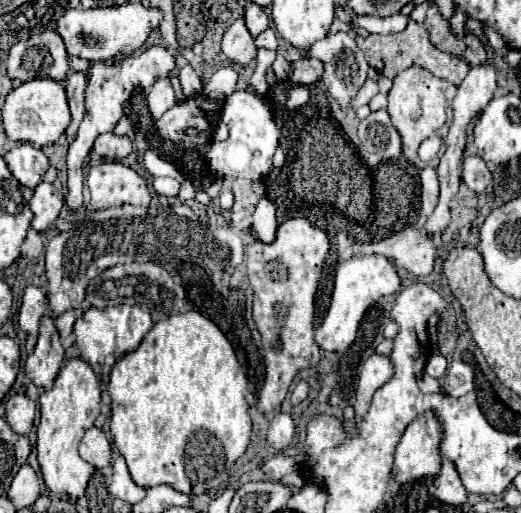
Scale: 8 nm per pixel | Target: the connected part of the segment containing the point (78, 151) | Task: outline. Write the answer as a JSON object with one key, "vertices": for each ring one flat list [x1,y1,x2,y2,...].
{"vertices":[[148,47,144,53,134,53,126,59,122,59,120,63,94,63,90,69,90,77,88,77,88,85,86,85,86,115,82,119,82,125,78,129,78,137,72,141,70,149,68,149,68,193,66,193,66,207,70,213,76,213,82,205,84,205,84,193,82,193,82,163,88,157,94,139,100,133,112,131,118,123,118,119,122,117,124,111,124,103,130,99,132,91,138,87,150,89,158,79,168,77,170,71,176,67,176,57,172,55,172,51,164,49,164,47]]}

